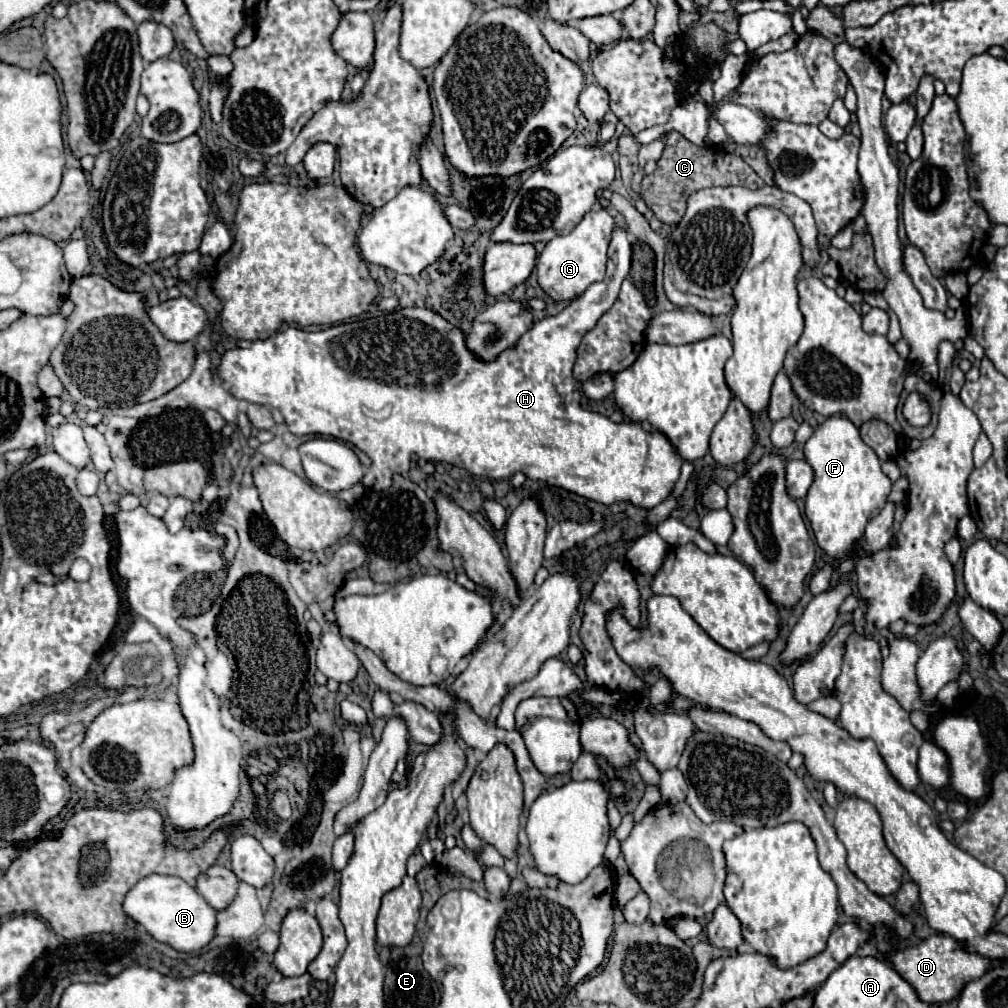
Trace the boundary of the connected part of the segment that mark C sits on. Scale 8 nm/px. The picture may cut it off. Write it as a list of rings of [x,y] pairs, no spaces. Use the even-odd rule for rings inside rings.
[[[672,131],[666,137],[666,147],[658,161],[656,171],[642,179],[640,195],[662,223],[678,225],[686,211],[686,201],[692,193],[706,189],[706,187],[732,187],[732,185],[760,189],[764,181],[750,169],[748,163],[744,163],[740,155],[724,151],[718,145],[698,147],[690,143],[684,135]]]

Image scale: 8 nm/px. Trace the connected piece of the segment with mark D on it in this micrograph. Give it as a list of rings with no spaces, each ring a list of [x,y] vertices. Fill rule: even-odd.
[[[930,935],[928,939],[924,939],[914,947],[888,953],[886,959],[924,1003],[952,1001],[960,993],[960,985],[964,985],[964,981],[980,977],[980,973],[984,973],[984,969],[990,967],[988,959],[964,951],[962,945],[948,935]]]

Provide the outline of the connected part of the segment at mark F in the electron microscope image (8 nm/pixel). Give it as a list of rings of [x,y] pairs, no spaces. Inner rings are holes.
[[[842,415],[828,417],[816,427],[804,445],[804,455],[814,469],[814,483],[808,489],[804,513],[822,551],[832,559],[840,559],[862,539],[864,525],[884,509],[892,483],[882,473],[876,453],[862,441],[860,431]]]

